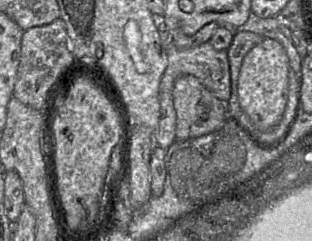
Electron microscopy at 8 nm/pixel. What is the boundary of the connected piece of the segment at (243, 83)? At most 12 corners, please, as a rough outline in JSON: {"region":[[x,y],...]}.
{"region":[[264,38],[244,57],[241,109],[258,130],[282,120],[289,59]]}

